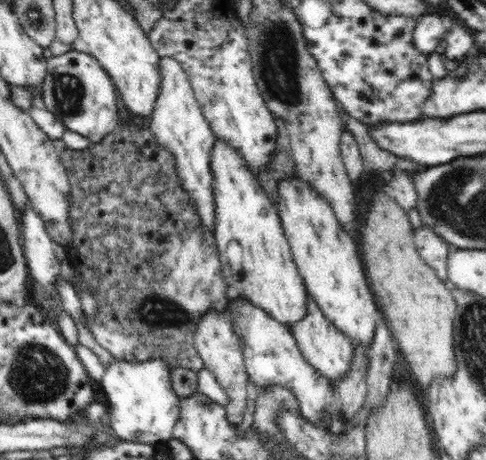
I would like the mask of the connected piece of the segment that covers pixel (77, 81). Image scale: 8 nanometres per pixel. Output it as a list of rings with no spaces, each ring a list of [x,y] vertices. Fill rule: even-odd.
[[[72,48],[61,56],[46,59],[46,65],[41,105],[55,114],[66,129],[82,135],[90,143],[96,143],[117,128],[119,110],[115,85],[95,57]]]

